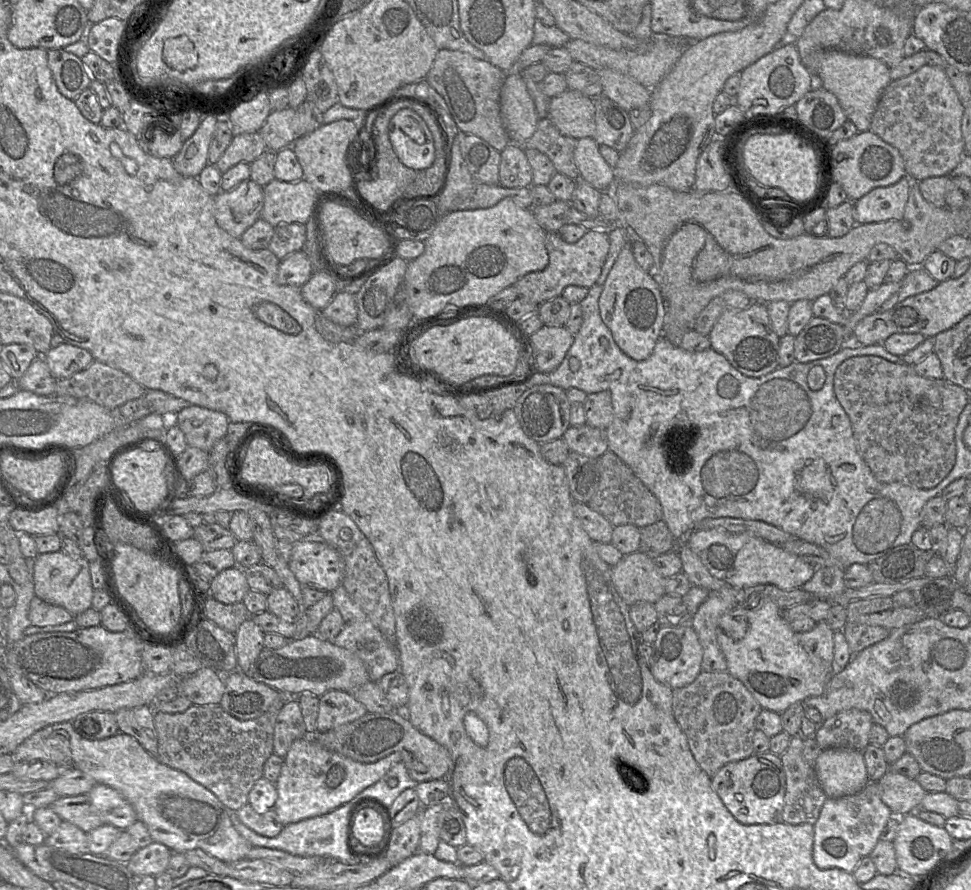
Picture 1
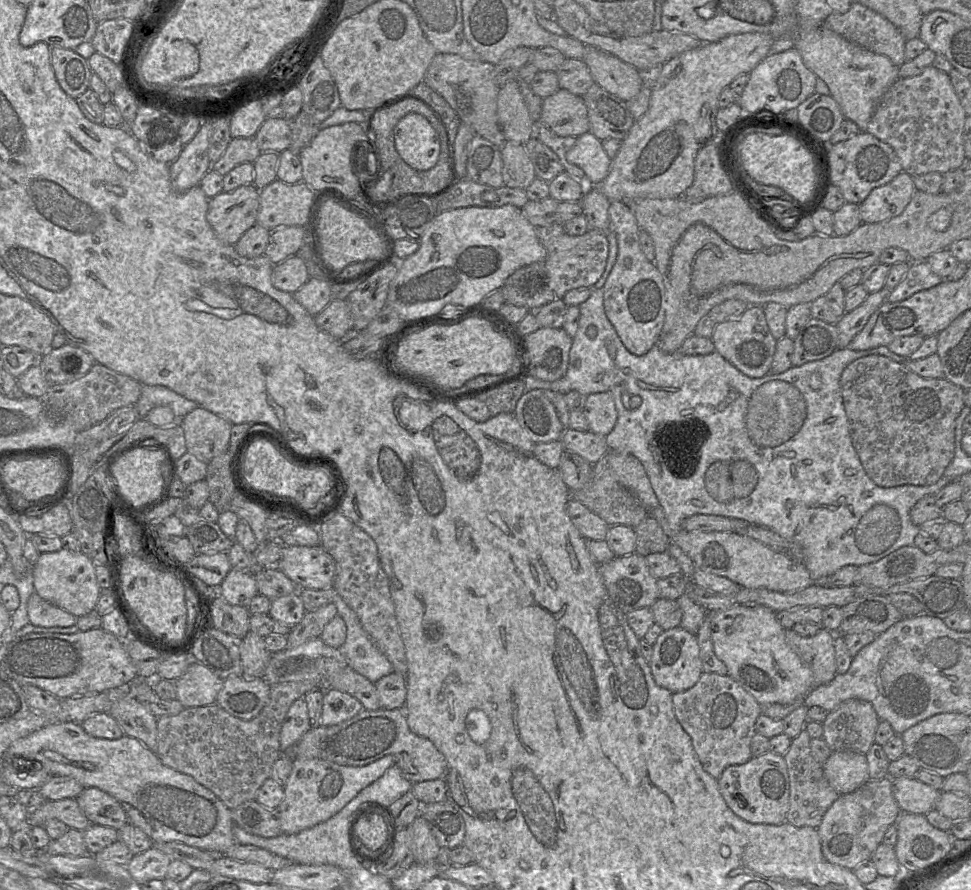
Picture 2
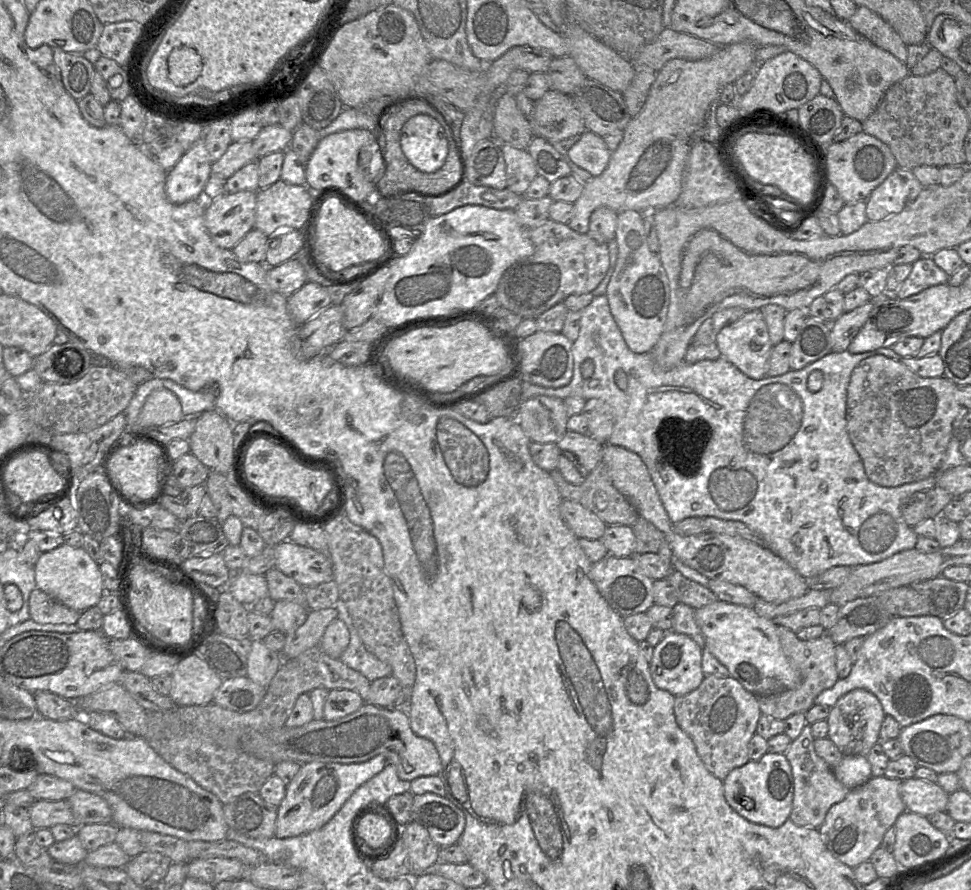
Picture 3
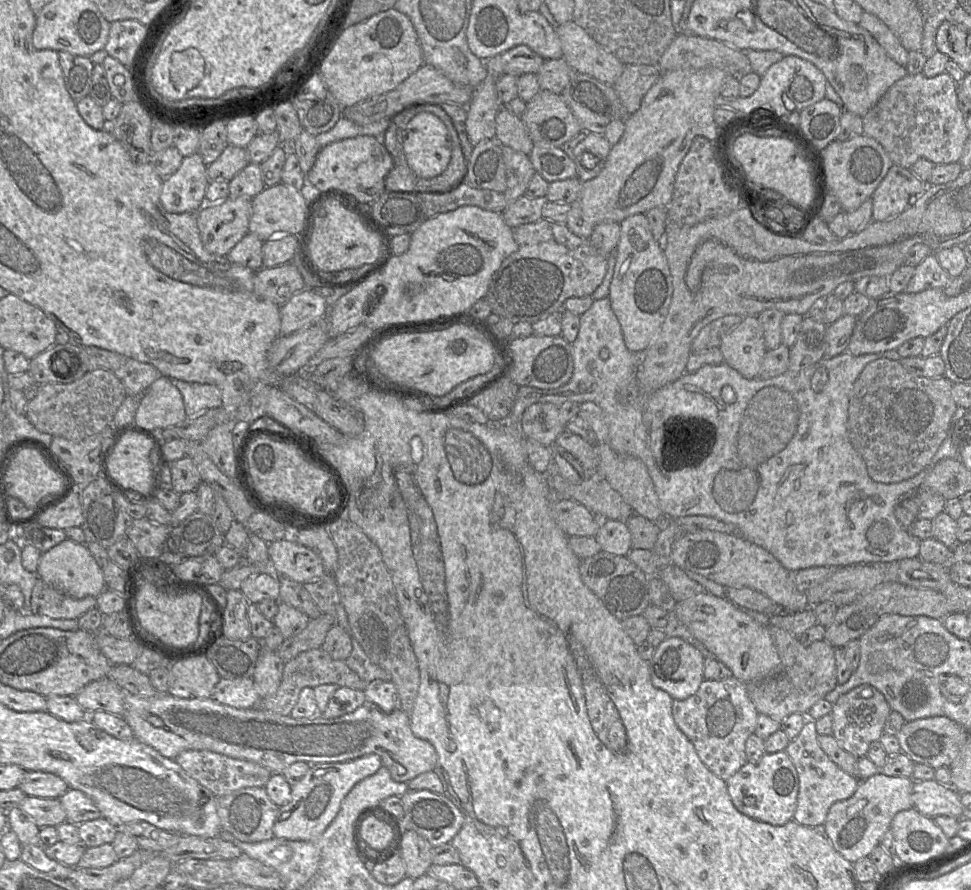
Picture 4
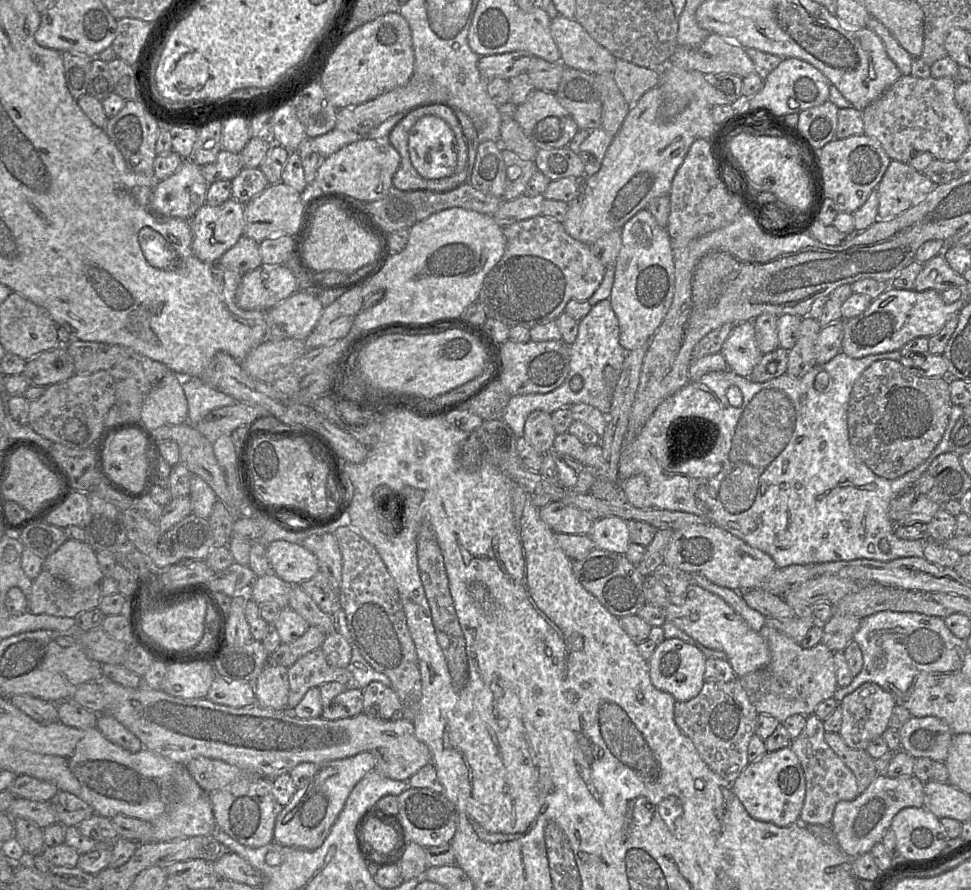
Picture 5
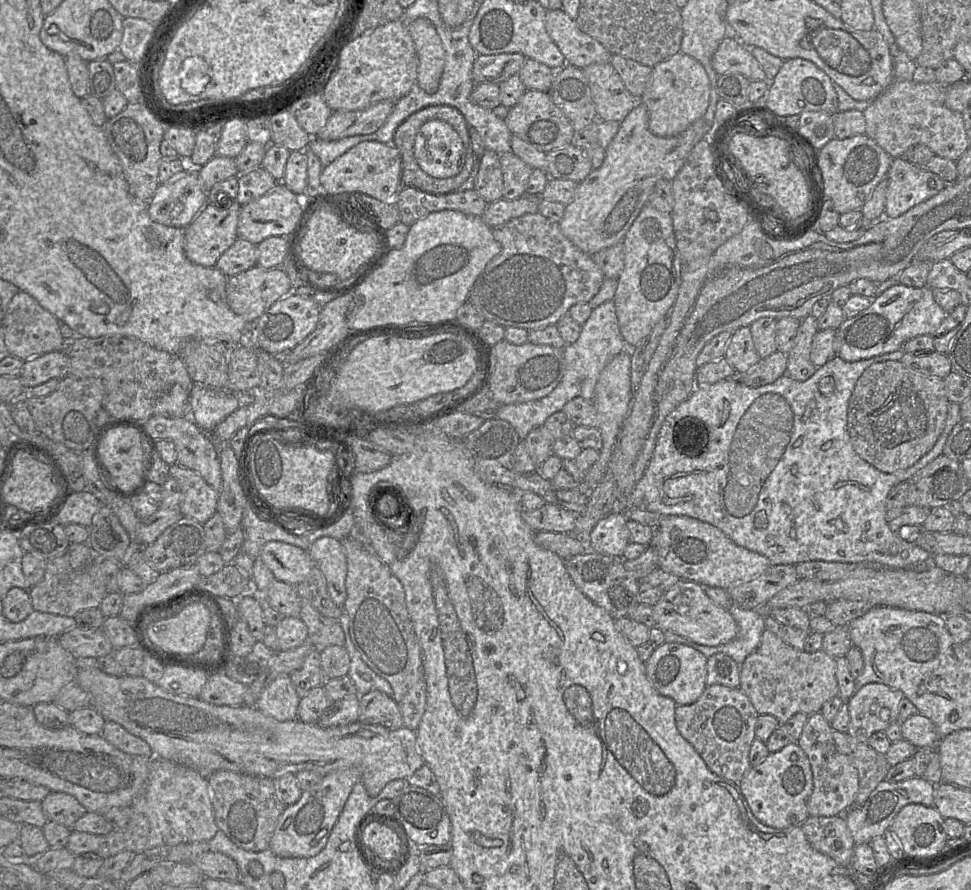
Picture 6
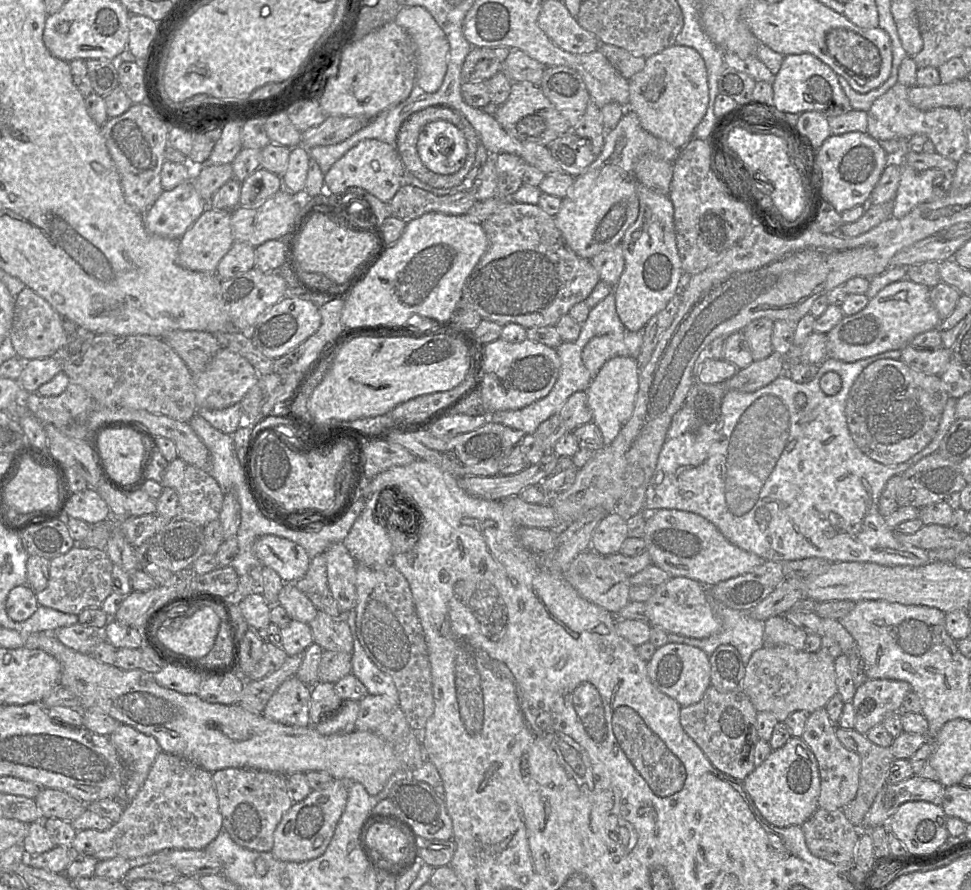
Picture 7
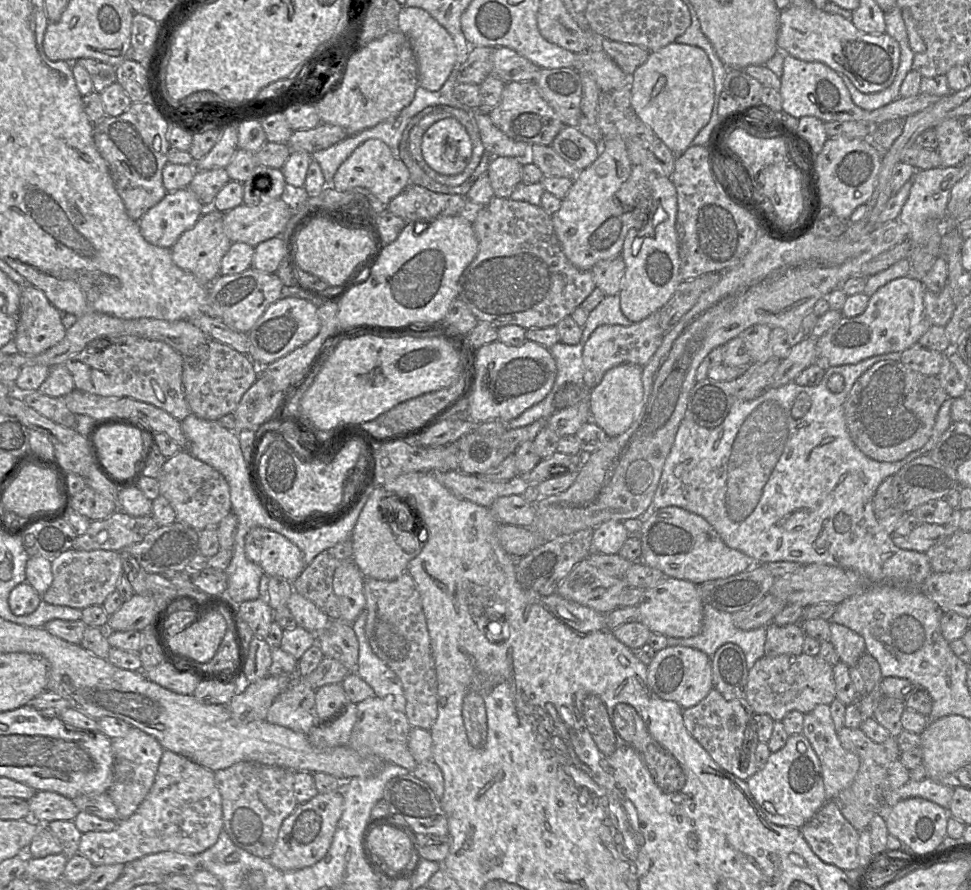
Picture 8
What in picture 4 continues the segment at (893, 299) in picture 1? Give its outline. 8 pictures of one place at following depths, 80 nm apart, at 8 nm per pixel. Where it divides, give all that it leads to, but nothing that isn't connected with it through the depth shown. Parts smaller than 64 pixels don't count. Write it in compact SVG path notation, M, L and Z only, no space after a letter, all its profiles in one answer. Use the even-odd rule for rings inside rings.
M935 254L927 256L915 267L915 273L904 289L905 293L919 293L927 289L943 289L951 281L950 274L941 267Z

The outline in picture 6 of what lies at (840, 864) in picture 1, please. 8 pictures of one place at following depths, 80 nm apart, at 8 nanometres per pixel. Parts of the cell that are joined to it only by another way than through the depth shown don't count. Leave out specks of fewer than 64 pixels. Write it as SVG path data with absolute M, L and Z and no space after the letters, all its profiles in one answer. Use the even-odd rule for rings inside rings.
M913 776L897 782L882 780L861 807L848 809L845 812L845 821L854 843L870 843L874 837L883 835L899 810L907 804L917 803L933 806L933 791L934 784L920 776Z

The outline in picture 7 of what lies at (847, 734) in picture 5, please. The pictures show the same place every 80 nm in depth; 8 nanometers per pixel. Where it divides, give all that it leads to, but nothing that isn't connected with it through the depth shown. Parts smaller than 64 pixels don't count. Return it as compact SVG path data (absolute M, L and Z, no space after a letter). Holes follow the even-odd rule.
M866 680L856 688L851 701L855 712L853 729L865 734L873 726L881 724L888 713L899 712L910 690L910 684L901 680Z

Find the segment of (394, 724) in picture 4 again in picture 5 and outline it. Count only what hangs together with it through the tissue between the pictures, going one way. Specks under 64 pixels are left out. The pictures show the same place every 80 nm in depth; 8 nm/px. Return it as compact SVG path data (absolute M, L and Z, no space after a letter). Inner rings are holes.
M102 674L95 679L95 682L101 687L105 695L105 712L111 714L117 721L125 726L130 732L132 732L143 744L143 748L151 750L160 754L161 756L169 759L177 764L185 765L197 757L205 757L210 759L216 759L224 761L230 765L236 766L244 771L252 772L267 779L274 779L282 774L290 773L290 771L300 763L309 762L317 765L317 767L325 762L345 759L355 756L361 752L369 752L375 757L375 771L381 775L398 781L406 781L418 772L422 767L431 763L431 752L429 748L415 737L415 731L413 723L407 719L400 718L398 720L382 720L374 716L368 716L364 712L360 714L344 719L326 720L321 716L316 718L302 719L296 717L292 712L287 710L274 710L253 704L251 706L244 706L240 708L230 707L227 705L217 704L211 700L205 698L180 698L169 695L163 690L151 689L144 683L138 688L129 688L115 683L104 677Z

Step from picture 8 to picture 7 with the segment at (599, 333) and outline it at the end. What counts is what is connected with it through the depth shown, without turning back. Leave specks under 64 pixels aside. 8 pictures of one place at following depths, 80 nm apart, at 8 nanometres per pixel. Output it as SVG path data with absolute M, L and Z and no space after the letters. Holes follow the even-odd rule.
M625 331L620 334L595 336L584 346L582 361L590 373L596 377L603 365L615 357L637 358L643 341L643 332Z

